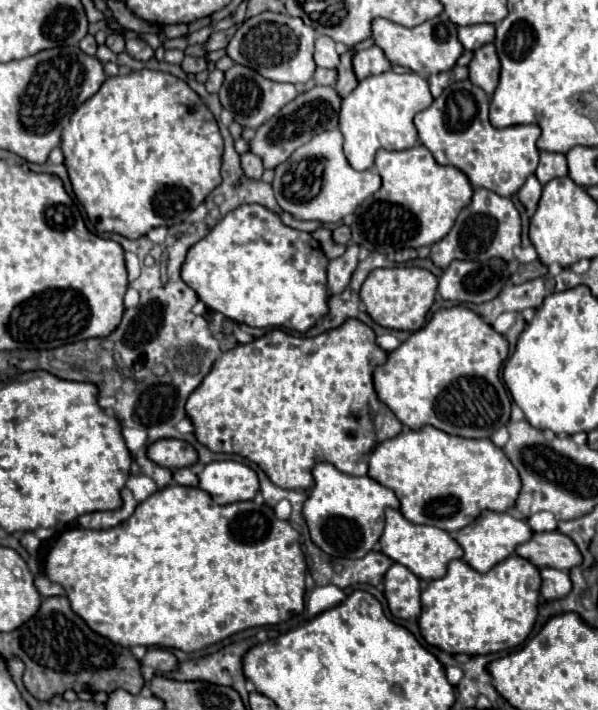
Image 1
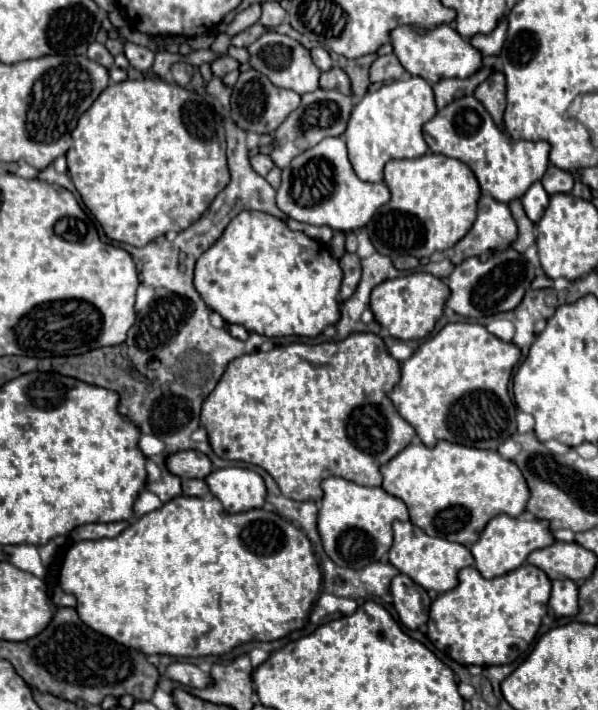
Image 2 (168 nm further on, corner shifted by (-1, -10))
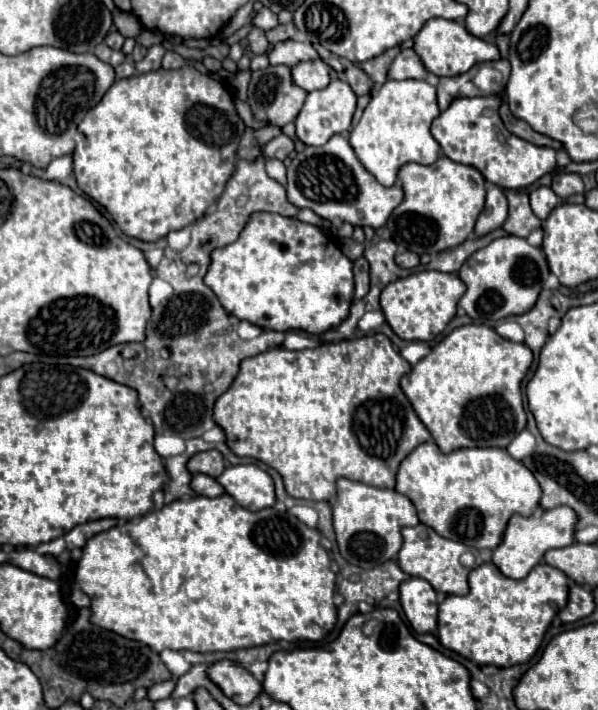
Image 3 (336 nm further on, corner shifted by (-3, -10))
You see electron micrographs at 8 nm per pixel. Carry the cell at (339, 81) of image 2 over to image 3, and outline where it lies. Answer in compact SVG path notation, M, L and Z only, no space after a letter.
M349 64L345 68L345 72L341 72L341 74L333 72L333 78L345 80L353 88L353 92L357 96L365 96L365 94L369 94L375 88L375 82L371 82L371 78L367 78L367 74L359 66L355 66L355 64Z

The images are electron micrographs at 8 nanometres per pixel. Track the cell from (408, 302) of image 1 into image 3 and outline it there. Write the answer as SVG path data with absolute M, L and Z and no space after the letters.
M423 270L391 282L381 292L383 314L393 332L403 340L431 342L439 336L457 312L457 302L463 296L463 280L457 274L445 274L437 270Z

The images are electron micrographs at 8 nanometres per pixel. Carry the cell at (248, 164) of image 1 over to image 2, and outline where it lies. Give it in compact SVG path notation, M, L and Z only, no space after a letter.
M257 154L257 156L251 156L251 168L259 174L259 176L267 176L267 172L273 168L273 162L269 156L265 154Z

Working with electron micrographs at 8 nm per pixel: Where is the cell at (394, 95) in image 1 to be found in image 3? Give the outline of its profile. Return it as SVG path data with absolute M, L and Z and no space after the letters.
M387 80L371 96L359 124L351 130L349 144L367 172L383 186L393 186L401 166L409 162L429 166L441 156L441 146L431 136L431 122L439 114L435 88L425 80Z

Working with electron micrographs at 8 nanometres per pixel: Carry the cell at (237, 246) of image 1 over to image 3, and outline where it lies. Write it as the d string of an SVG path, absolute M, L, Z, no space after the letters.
M259 212L251 216L233 244L215 250L211 258L205 284L215 292L223 308L239 320L249 320L265 330L305 330L309 334L323 334L339 326L349 314L355 290L353 262L343 254L337 242L317 226L281 214Z

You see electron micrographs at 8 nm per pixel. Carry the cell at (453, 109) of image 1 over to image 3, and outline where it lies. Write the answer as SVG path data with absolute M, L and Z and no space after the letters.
M501 96L457 98L445 112L441 112L439 118L435 118L431 126L433 138L441 144L441 150L447 158L477 168L485 180L507 190L527 188L557 166L557 152L553 148L535 146L511 134L501 122L499 106Z

